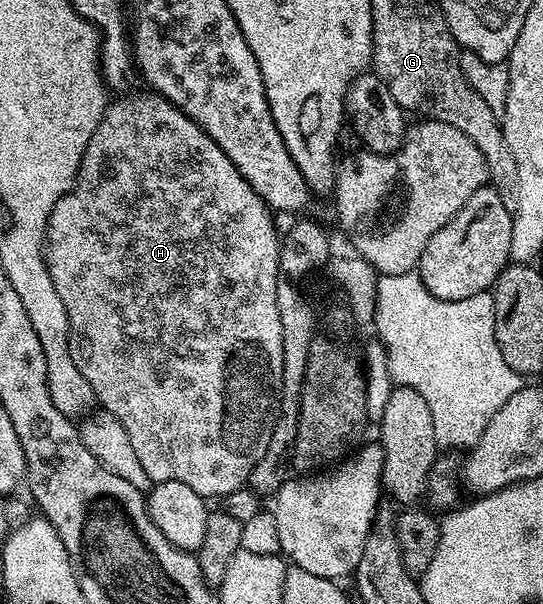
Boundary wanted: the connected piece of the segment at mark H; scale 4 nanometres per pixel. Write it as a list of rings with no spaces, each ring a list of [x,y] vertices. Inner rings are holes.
[[[152,91],[144,92],[121,97],[118,101],[110,100],[106,104],[101,122],[95,127],[83,151],[77,178],[53,204],[45,228],[45,262],[51,283],[55,283],[55,291],[59,291],[63,307],[67,307],[71,359],[75,359],[75,367],[79,367],[83,379],[91,383],[96,404],[111,411],[111,415],[123,423],[123,431],[127,431],[127,439],[131,439],[131,447],[135,447],[135,455],[139,455],[143,471],[147,471],[154,483],[187,483],[200,497],[224,499],[228,493],[248,482],[252,468],[259,463],[268,447],[280,411],[283,328],[276,302],[281,251],[279,235],[277,237],[277,229],[273,226],[274,214],[269,206],[253,186],[246,183],[228,155],[166,97]]]

